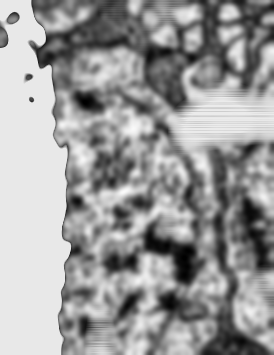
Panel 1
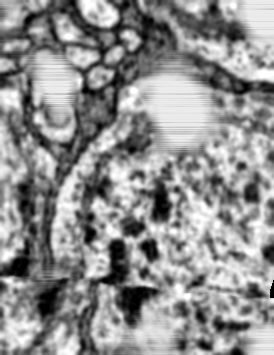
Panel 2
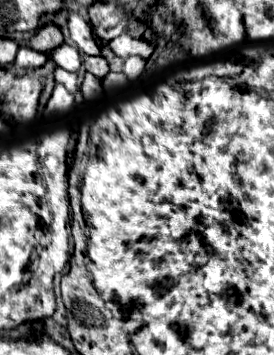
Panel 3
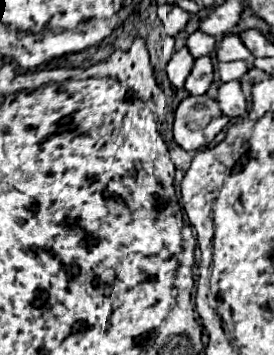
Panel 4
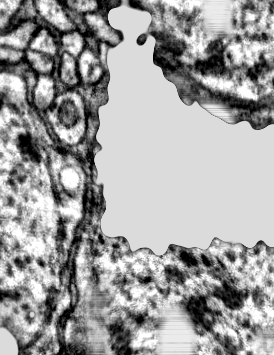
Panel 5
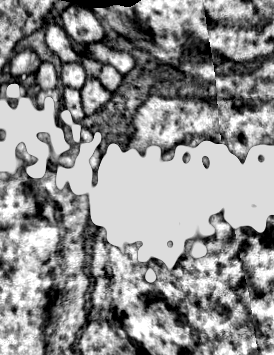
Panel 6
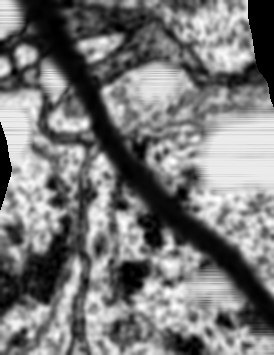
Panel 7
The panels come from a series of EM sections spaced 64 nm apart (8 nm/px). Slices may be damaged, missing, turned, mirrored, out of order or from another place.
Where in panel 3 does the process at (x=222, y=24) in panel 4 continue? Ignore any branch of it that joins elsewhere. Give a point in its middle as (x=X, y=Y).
(x=81, y=33)

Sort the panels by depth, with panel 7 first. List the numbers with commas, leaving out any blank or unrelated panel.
7, 2, 1, 6, 3, 4, 5

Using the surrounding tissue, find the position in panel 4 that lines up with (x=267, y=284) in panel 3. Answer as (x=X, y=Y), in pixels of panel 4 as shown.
(x=5, y=283)

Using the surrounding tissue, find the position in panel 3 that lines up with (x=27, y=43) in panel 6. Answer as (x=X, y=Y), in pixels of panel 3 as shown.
(x=55, y=24)

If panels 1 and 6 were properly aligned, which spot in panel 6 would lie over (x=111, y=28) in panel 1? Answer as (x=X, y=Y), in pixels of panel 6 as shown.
(x=164, y=79)

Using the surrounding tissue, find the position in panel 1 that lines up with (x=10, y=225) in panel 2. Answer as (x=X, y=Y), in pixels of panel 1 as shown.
(x=259, y=175)

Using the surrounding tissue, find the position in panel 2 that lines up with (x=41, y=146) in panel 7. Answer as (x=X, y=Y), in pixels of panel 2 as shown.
(x=23, y=141)

